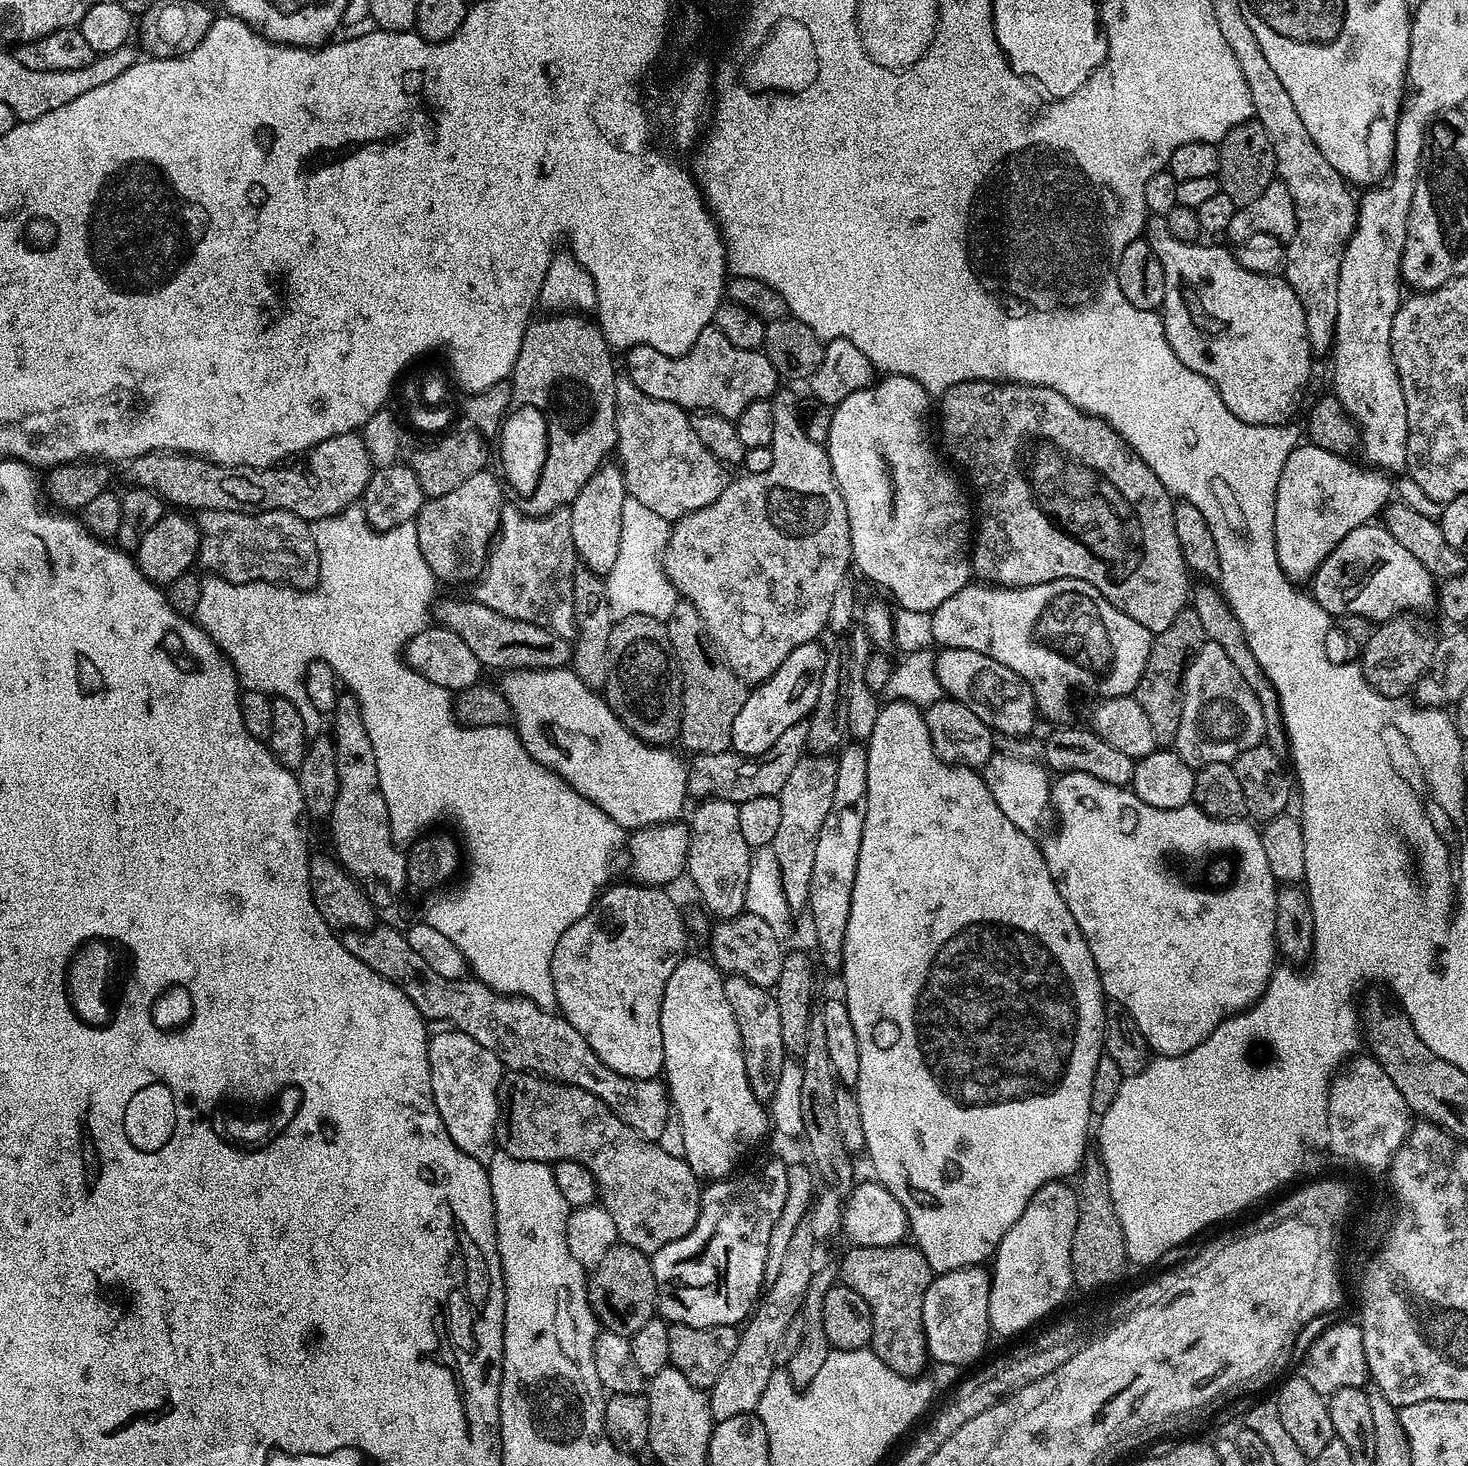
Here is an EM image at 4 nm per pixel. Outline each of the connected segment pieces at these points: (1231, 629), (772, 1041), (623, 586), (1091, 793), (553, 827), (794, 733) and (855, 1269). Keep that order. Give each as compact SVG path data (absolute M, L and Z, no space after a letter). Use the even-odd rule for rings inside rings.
M1208 582L1201 583L1201 585L1197 592L1195 589L1191 593L1190 607L1198 614L1205 637L1211 643L1222 646L1222 650L1226 650L1226 658L1230 658L1230 662L1234 662L1238 674L1242 674L1242 678L1246 678L1246 686L1250 686L1250 690L1254 690L1264 711L1265 741L1272 747L1274 754L1278 754L1282 758L1287 757L1288 736L1284 733L1284 719L1280 713L1280 703L1276 697L1274 686L1266 678L1262 666L1258 666L1258 658L1254 658L1254 654L1250 654L1248 643L1244 641L1242 626L1238 622L1238 618L1234 618L1234 614L1228 609L1228 602L1225 600L1223 592L1219 587Z
M725 975L724 989L726 1002L730 1002L730 1010L734 1010L734 1022L738 1022L738 1034L750 1090L761 1102L767 1102L771 1100L774 1090L778 1090L778 1077L782 1074L782 1066L786 1059L778 1002L769 989L754 986L754 982L741 976Z
M628 499L622 502L622 542L618 542L618 559L614 570L606 577L610 610L616 620L634 614L646 614L650 618L667 621L670 610L674 610L678 593L664 573L662 557L668 544L669 521L654 510L642 506L642 502Z
M1066 772L1057 780L1060 781L1057 784L1055 781L1050 800L1060 819L1060 829L1056 836L1048 836L1042 840L1042 851L1048 860L1050 874L1058 886L1058 894L1062 894L1066 906L1070 906L1070 914L1074 914L1074 922L1078 922L1078 930L1082 930L1090 946L1090 954L1096 963L1105 997L1117 1000L1127 1010L1133 1029L1143 1034L1153 1053L1188 1052L1193 1044L1201 1044L1216 1029L1219 1021L1243 1012L1249 1004L1255 1004L1257 996L1264 993L1265 983L1272 977L1274 881L1270 862L1264 860L1262 838L1255 827L1248 828L1249 821L1244 818L1209 820L1206 813L1199 810L1153 810L1142 802L1142 798L1131 795L1127 787L1114 788L1110 782L1090 780L1081 772Z
M359 503L343 508L336 516L315 521L311 525L311 530L320 559L320 580L316 583L315 588L301 590L279 584L267 584L265 580L235 584L229 580L223 580L221 576L208 574L200 581L202 594L198 597L198 606L194 613L196 623L222 649L224 657L232 663L237 680L250 692L262 692L269 698L281 696L286 698L286 702L304 706L308 704L304 693L304 667L311 660L321 660L331 666L336 679L354 699L360 701L362 722L370 734L370 746L374 746L376 765L378 766L378 782L382 786L382 794L386 798L386 810L388 811L388 821L392 827L393 840L411 842L436 826L431 826L431 824L436 824L439 820L453 820L457 828L455 831L462 837L462 848L466 853L464 881L462 881L462 876L459 883L451 890L444 890L433 895L436 897L429 902L428 909L422 916L423 923L432 924L434 930L442 930L442 935L450 938L450 942L454 942L454 946L458 946L458 950L468 962L471 975L475 979L481 980L487 988L493 988L494 991L501 994L527 996L540 1008L555 1009L556 995L552 985L554 950L558 946L561 932L567 930L569 924L574 923L576 917L584 915L585 911L592 907L602 891L602 886L609 883L609 881L607 882L608 867L612 864L612 855L615 854L616 847L619 844L621 847L622 844L622 840L616 837L618 835L616 824L608 818L605 812L600 810L597 804L586 802L582 797L577 796L576 791L570 788L565 780L561 780L558 773L547 771L542 765L536 764L534 758L528 756L526 749L520 747L519 739L514 738L513 733L506 730L505 726L482 726L479 730L466 730L463 724L457 724L455 715L450 714L449 693L441 690L437 684L432 684L430 678L418 676L413 668L402 666L402 646L407 645L409 639L416 635L418 629L414 625L402 624L402 626L388 630L388 646L394 656L394 668L388 668L388 674L384 674L384 676L380 676L374 670L364 680L364 664L372 664L372 616L380 616L380 608L372 608L372 535L376 531L368 525L364 509ZM356 680L364 680L364 682L360 686L356 686Z
M803 723L790 726L770 750L761 756L739 756L734 751L718 754L696 754L688 764L688 794L692 798L711 798L741 804L750 802L750 798L766 798L779 796L782 786L786 786L786 778L790 778L790 770L795 761L805 751L807 727Z
M901 1242L892 1248L852 1246L838 1267L839 1279L870 1306L872 1315L871 1349L899 1376L919 1377L930 1364L922 1330L922 1298L934 1275L926 1258L915 1246Z

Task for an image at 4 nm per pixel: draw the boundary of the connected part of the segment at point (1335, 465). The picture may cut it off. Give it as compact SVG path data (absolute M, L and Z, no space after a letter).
M1311 442L1301 443L1292 451L1290 458L1286 458L1286 466L1282 466L1282 478L1278 478L1274 502L1274 538L1278 562L1289 580L1311 581L1312 573L1318 570L1320 563L1330 555L1334 546L1338 546L1338 542L1342 542L1354 530L1375 521L1383 513L1390 500L1388 495L1391 492L1393 495L1394 484L1388 481L1391 479L1383 471L1360 464L1355 464L1348 456L1322 450Z

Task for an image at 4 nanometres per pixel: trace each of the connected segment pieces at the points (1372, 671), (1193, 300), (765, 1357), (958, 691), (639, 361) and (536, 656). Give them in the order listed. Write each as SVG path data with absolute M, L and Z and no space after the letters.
M1401 614L1391 620L1377 623L1372 630L1370 642L1363 645L1364 660L1359 661L1366 682L1383 696L1407 697L1426 674L1434 658L1436 640L1422 625L1408 614Z
M1149 215L1146 221L1146 239L1148 245L1154 250L1158 262L1162 262L1162 270L1166 278L1162 319L1164 322L1164 333L1174 350L1174 354L1178 354L1178 358L1186 366L1190 366L1190 370L1202 374L1202 378L1209 380L1218 390L1218 394L1222 398L1224 405L1230 410L1230 414L1234 414L1242 422L1247 424L1287 425L1291 421L1288 419L1291 418L1292 411L1299 406L1300 399L1304 396L1304 387L1307 386L1308 379L1312 376L1312 359L1314 359L1314 353L1308 341L1306 314L1296 291L1288 285L1283 275L1267 276L1266 274L1256 274L1246 270L1236 261L1235 255L1229 249L1227 252L1226 249L1219 248L1216 242L1208 242L1212 244L1204 244L1205 242L1187 244L1178 238L1174 238L1174 234L1170 234L1168 229L1167 219L1163 216Z
M801 1223L794 1230L794 1238L790 1238L786 1254L782 1254L782 1270L778 1270L778 1278L774 1278L774 1282L767 1285L766 1291L760 1296L756 1307L752 1309L752 1315L748 1317L740 1332L738 1346L734 1350L734 1354L730 1354L730 1362L726 1362L726 1366L722 1366L722 1374L718 1374L718 1382L714 1382L714 1386L710 1390L708 1405L712 1411L713 1421L734 1418L734 1414L755 1412L758 1402L762 1398L762 1390L766 1390L766 1382L770 1382L773 1371L777 1367L778 1342L782 1342L782 1334L786 1334L786 1326L790 1326L790 1318L801 1315L804 1307L804 1299L814 1271L812 1259L816 1256L816 1248L818 1248L818 1244L812 1238L812 1231L808 1229L807 1223Z
M940 648L935 653L935 672L945 697L962 702L969 710L974 710L982 722L991 728L993 733L1004 736L1029 735L1031 728L1038 721L1036 699L1029 681L1022 679L1010 666L1002 666L994 658L986 654L978 654L978 650L962 650L961 648Z
M710 326L706 330L702 330L702 334L698 334L698 342L694 342L694 346L685 356L667 356L654 350L654 346L642 346L641 344L627 349L623 356L622 368L623 371L624 368L628 371L625 372L626 378L630 382L634 382L634 386L638 386L638 390L642 390L642 394L646 394L650 398L658 398L662 402L676 404L685 410L717 412L719 416L724 416L730 421L735 421L736 416L742 414L742 410L746 410L746 406L750 406L750 402L769 399L776 393L778 387L778 377L774 366L763 351L742 350L738 346L734 346L734 342L730 342L730 338L726 338L726 334L722 334L722 330L718 330L714 326Z
M474 598L468 600L440 600L434 604L436 608L435 623L441 628L449 628L470 650L474 650L474 658L485 669L515 670L518 668L567 668L572 659L573 645L564 640L557 632L542 624L531 624L525 620L515 620L509 616L490 610L490 606L482 606Z

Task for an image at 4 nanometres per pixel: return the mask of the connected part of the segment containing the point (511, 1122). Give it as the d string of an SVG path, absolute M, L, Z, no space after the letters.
M531 1070L505 1071L504 1081L500 1084L500 1113L496 1119L497 1149L505 1152L510 1158L518 1158L519 1160L537 1160L543 1164L558 1160L577 1160L579 1164L586 1166L586 1170L590 1170L590 1174L596 1183L599 1203L608 1211L610 1218L614 1218L617 1237L619 1237L623 1243L634 1246L638 1250L649 1254L662 1250L662 1246L666 1246L670 1242L674 1242L678 1238L690 1234L690 1230L694 1230L694 1226L700 1217L701 1181L698 1179L694 1169L688 1165L688 1161L684 1159L683 1155L676 1153L675 1156L674 1153L667 1152L662 1145L663 1143L642 1138L634 1129L626 1126L626 1122L619 1120L597 1096L590 1094L586 1090L575 1088L573 1084L562 1084L551 1078L545 1078Z

